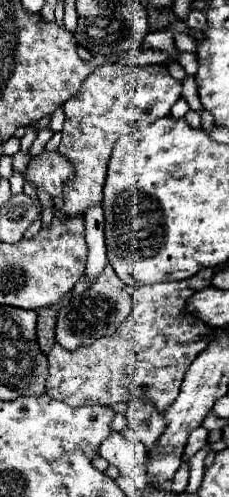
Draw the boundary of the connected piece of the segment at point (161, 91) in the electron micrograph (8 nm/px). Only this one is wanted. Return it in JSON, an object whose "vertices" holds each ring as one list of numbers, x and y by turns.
{"vertices":[[101,65,81,85,79,93,65,101,65,127,61,131,59,153,65,155,75,171,75,177,65,183,63,207,57,217,81,217,89,207,103,203,103,183,111,149,121,133,131,133,139,121,159,119,169,115,175,101,181,97,181,83,175,81,165,65]]}

